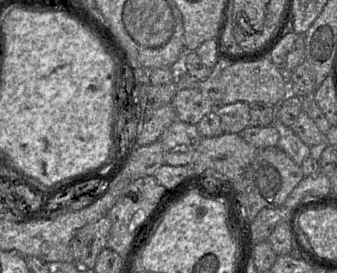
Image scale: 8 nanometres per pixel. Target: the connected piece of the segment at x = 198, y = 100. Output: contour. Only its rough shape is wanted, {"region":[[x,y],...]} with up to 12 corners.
{"region":[[195,88],[179,89],[171,105],[176,119],[196,125],[217,108]]}

